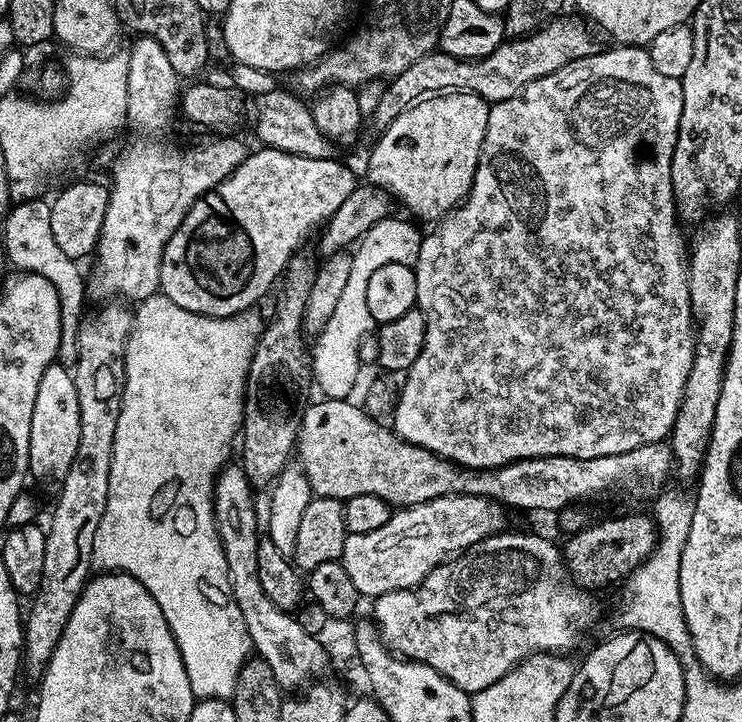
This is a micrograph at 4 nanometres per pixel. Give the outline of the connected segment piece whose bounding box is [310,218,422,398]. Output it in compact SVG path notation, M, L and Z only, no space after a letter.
M389 218L378 222L359 241L360 249L352 256L350 279L346 282L346 290L342 290L342 298L338 298L338 306L334 306L334 314L330 314L330 322L326 322L320 335L315 337L314 347L310 352L310 367L315 387L317 384L324 391L321 393L325 397L351 397L352 380L360 376L360 343L370 327L366 310L366 282L370 282L370 274L374 274L378 266L386 266L386 262L415 265L418 258L422 232L415 228L417 225L411 219L396 219Z

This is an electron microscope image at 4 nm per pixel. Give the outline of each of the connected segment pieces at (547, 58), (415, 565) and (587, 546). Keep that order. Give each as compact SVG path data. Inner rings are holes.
M575 15L567 16L549 20L544 27L528 36L505 39L498 50L486 54L480 60L463 60L439 50L418 58L418 62L406 66L402 74L393 76L383 85L384 93L377 98L376 109L372 112L375 131L385 132L394 118L398 118L417 100L445 92L473 92L489 102L514 98L514 94L521 92L530 82L546 78L546 74L554 74L554 70L562 70L562 66L578 58L594 55L598 50L597 33L583 19Z
M443 496L434 498L430 502L422 502L409 508L393 511L386 526L378 526L378 530L370 534L349 532L342 557L344 569L346 574L350 574L354 586L358 586L360 595L364 598L368 596L375 598L394 590L417 588L445 560L468 548L473 548L487 536L494 536L497 532L505 531L504 512L506 512L505 505L490 500L486 496Z
M651 515L614 516L610 520L591 524L571 533L568 541L562 544L565 563L570 565L570 575L580 588L597 590L615 580L623 581L635 568L642 566L656 548L658 533Z

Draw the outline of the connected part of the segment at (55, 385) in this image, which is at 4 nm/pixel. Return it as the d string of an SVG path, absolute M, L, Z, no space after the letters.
M54 362L38 382L38 398L34 398L34 414L30 418L28 443L28 471L31 479L55 485L66 478L74 454L78 454L78 390L72 372L63 364Z

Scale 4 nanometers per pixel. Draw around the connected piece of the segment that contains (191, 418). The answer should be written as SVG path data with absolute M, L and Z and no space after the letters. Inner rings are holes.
M163 294L151 296L135 305L132 333L128 336L124 355L122 410L118 414L118 430L114 430L114 454L110 462L110 494L106 502L106 510L102 514L102 522L98 522L98 534L94 534L93 565L106 572L129 572L131 576L138 578L138 582L148 586L158 606L162 606L162 614L182 654L182 662L190 678L192 694L201 700L228 700L245 660L249 659L253 651L246 623L242 620L242 613L238 610L234 594L231 592L226 554L223 552L219 531L216 529L213 489L216 486L217 476L233 459L231 456L234 456L234 441L244 423L244 390L248 387L250 362L262 331L262 320L260 324L259 318L254 313L255 311L249 310L240 313L239 316L203 316L194 314L190 310L182 310L182 306L170 302L170 298L166 298Z

